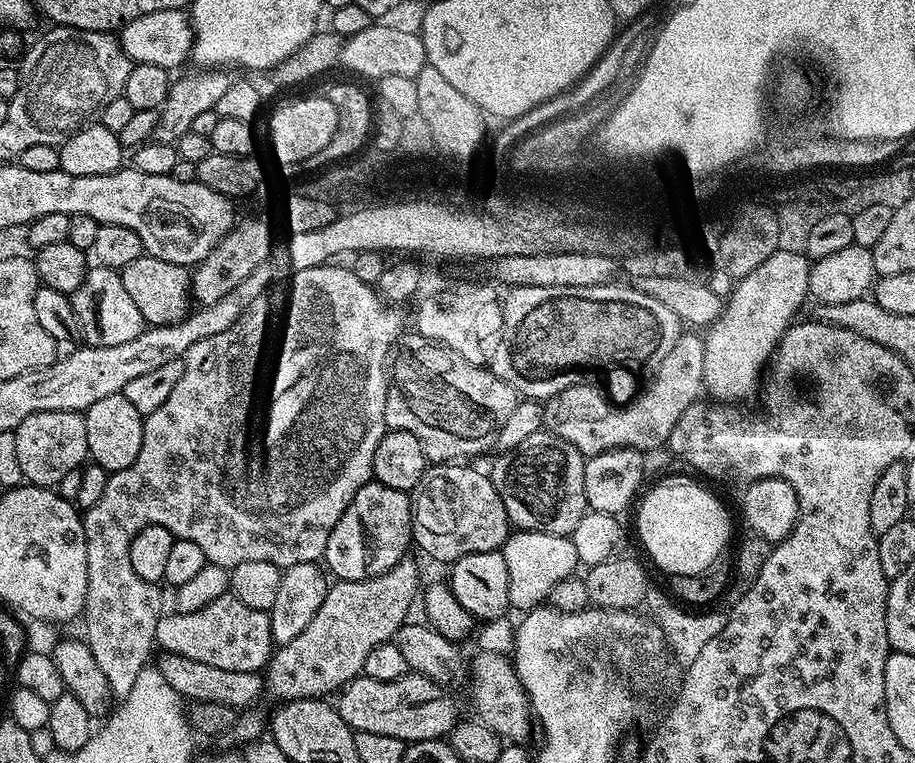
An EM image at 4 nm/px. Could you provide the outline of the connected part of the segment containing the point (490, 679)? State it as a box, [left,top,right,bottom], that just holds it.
[472,651,534,745]

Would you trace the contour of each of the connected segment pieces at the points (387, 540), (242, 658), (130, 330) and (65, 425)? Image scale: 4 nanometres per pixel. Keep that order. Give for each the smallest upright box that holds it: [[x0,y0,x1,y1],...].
[[323,482,413,580],[156,594,274,672],[70,267,146,347],[14,412,89,488]]

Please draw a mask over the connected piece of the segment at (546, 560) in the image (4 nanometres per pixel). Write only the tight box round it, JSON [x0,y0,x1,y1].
[502,530,581,614]

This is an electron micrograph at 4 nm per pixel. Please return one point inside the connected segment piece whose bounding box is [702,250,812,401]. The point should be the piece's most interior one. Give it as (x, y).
(738, 347)

